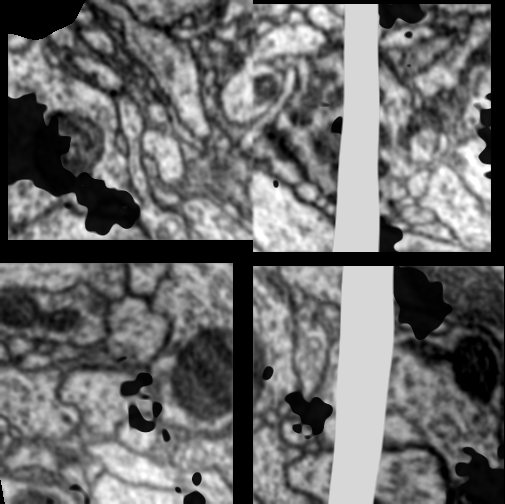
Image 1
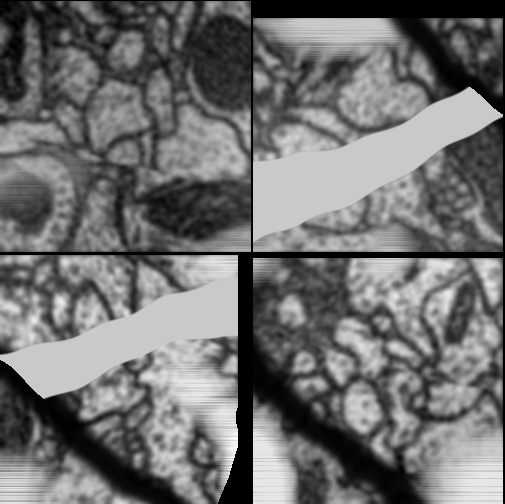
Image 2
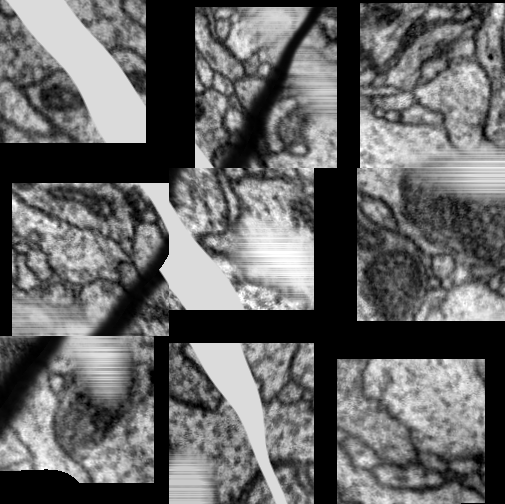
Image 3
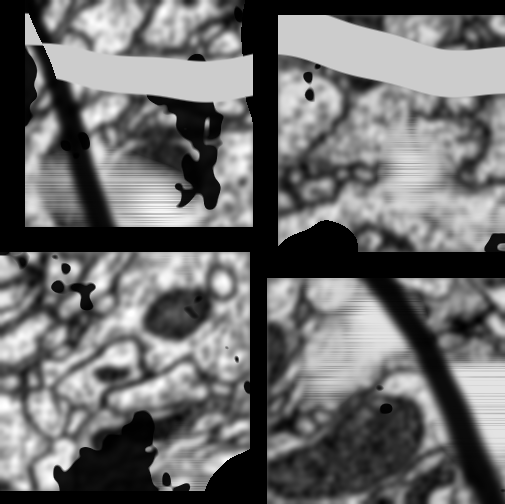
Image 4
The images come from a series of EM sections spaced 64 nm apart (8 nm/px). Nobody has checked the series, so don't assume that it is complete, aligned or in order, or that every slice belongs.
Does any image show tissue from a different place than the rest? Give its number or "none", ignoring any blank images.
none

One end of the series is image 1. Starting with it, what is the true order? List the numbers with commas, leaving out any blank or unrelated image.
1, 4, 2, 3

